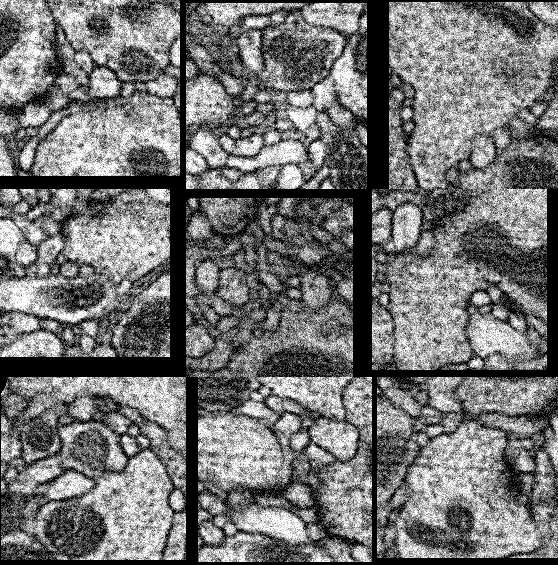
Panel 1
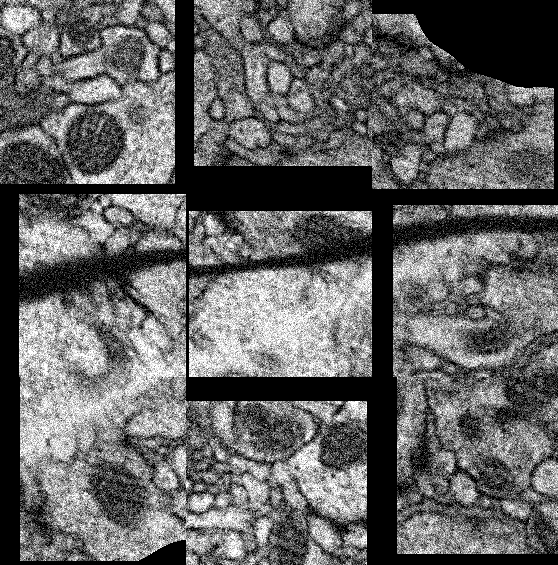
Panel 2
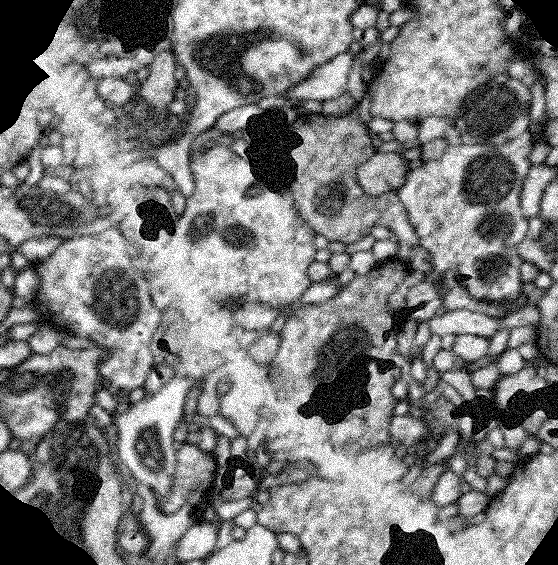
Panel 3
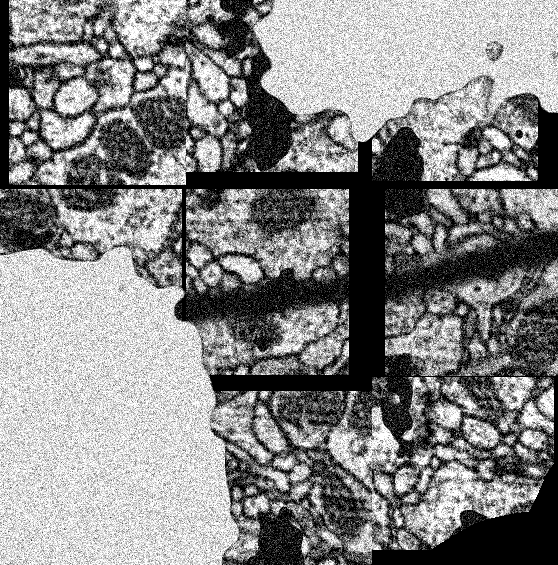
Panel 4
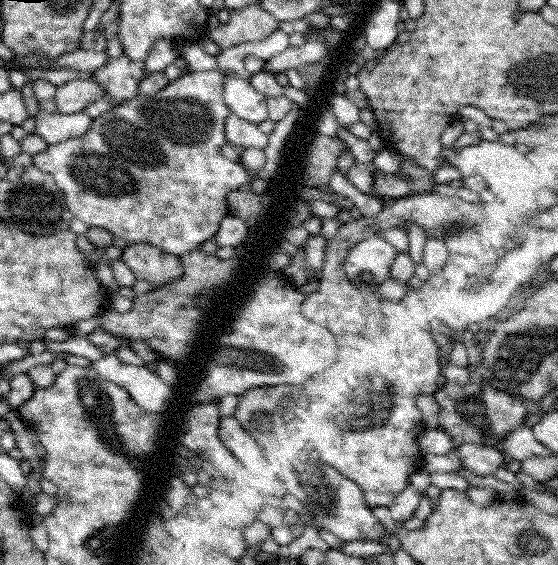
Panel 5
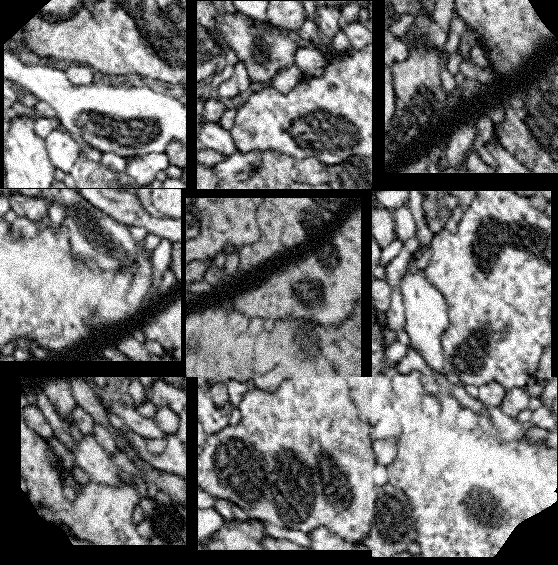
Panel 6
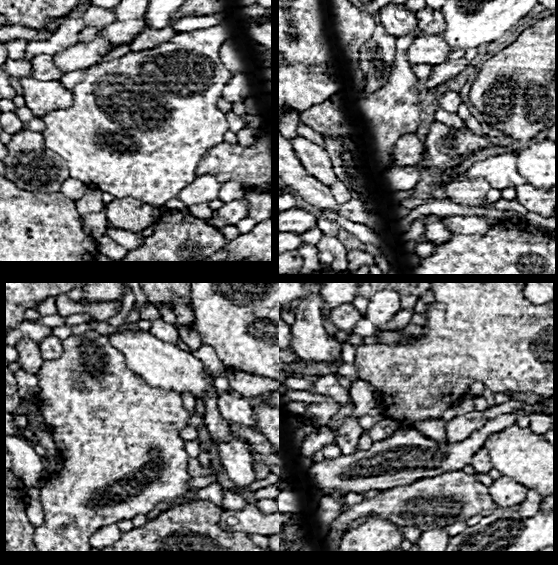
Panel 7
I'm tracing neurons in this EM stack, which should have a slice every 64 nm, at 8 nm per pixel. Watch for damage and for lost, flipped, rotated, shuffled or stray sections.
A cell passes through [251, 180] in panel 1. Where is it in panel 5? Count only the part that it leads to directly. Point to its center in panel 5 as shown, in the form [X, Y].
[259, 533]

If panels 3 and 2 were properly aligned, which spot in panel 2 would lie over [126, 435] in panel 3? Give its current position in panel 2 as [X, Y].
[496, 363]

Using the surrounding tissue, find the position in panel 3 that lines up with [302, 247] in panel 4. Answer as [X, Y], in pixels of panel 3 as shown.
[304, 345]

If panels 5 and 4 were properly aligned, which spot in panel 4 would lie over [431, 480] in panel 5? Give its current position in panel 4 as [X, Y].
[435, 454]

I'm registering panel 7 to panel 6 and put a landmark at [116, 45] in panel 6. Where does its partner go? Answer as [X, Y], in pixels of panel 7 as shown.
[550, 43]

